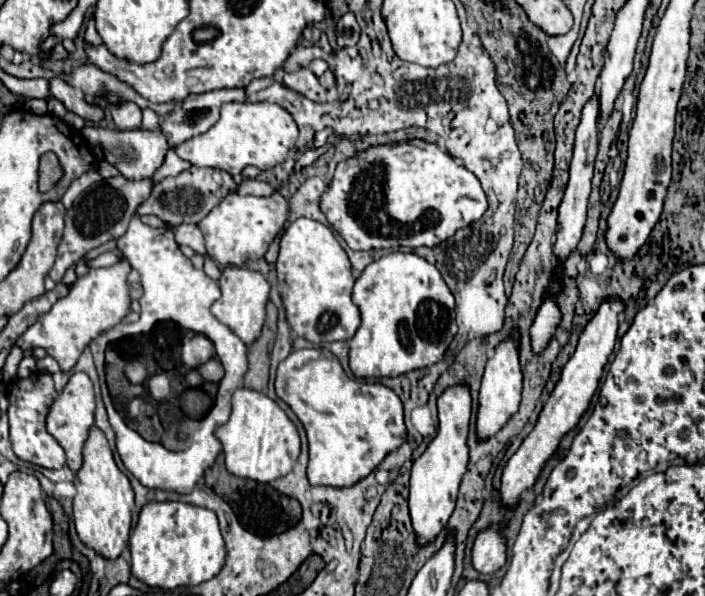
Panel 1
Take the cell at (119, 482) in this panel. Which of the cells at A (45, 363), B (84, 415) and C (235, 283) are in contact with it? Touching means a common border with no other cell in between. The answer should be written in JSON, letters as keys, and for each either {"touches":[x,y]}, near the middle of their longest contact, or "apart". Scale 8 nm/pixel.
{"A":"apart","B":{"touches":[82,448]},"C":"apart"}

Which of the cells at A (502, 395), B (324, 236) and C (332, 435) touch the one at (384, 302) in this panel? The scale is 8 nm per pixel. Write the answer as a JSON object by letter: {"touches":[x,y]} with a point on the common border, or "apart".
{"A":"apart","B":{"touches":[357,309]},"C":{"touches":[364,379]}}

